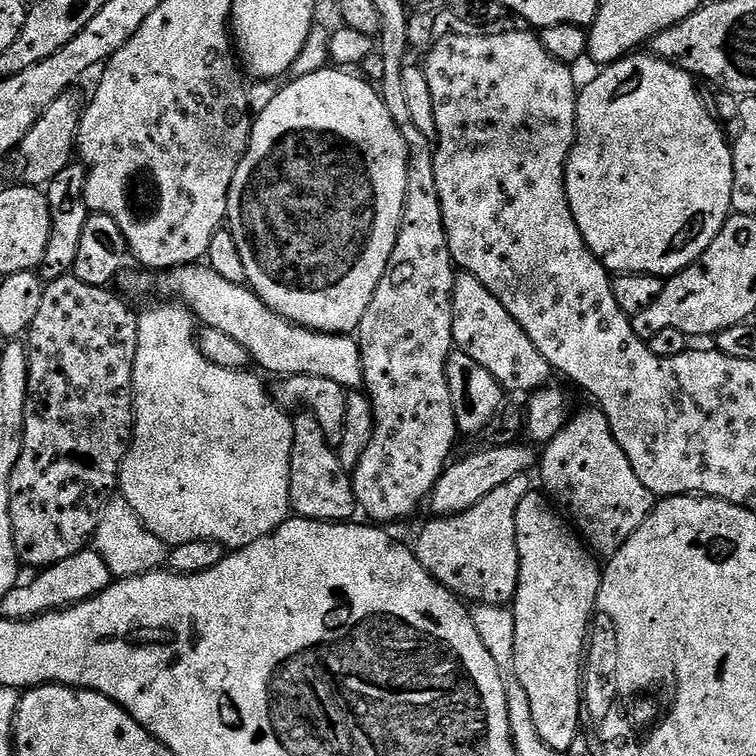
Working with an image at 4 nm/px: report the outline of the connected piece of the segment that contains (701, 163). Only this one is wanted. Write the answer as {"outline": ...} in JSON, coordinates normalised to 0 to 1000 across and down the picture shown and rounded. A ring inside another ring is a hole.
{"outline":[[[832,71],[823,79],[813,79],[803,86],[778,112],[766,118],[762,128],[762,185],[757,190],[757,201],[751,206],[751,220],[746,225],[746,255],[751,258],[754,278],[759,283],[759,294],[765,294],[765,304],[775,320],[775,325],[794,343],[794,348],[806,361],[860,362],[882,368],[893,365],[905,354],[910,354],[944,320],[944,315],[955,304],[968,280],[968,253],[971,251],[971,214],[968,213],[968,190],[958,181],[951,169],[943,144],[931,139],[926,122],[921,118],[922,102],[907,93],[892,87],[885,79],[874,79],[861,71]]]}

